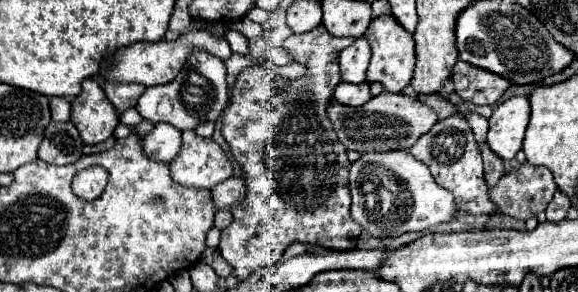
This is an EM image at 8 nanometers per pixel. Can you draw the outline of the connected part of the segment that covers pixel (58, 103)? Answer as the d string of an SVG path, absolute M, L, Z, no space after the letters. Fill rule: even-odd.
M49 98L51 102L51 116L53 120L59 120L59 122L65 122L71 118L71 102L67 98Z

